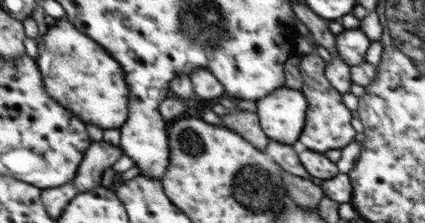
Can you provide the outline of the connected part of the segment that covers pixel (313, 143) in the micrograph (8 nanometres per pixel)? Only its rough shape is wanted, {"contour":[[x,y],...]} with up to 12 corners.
{"contour":[[318,53],[301,54],[299,141],[325,153],[354,141],[351,111]]}

